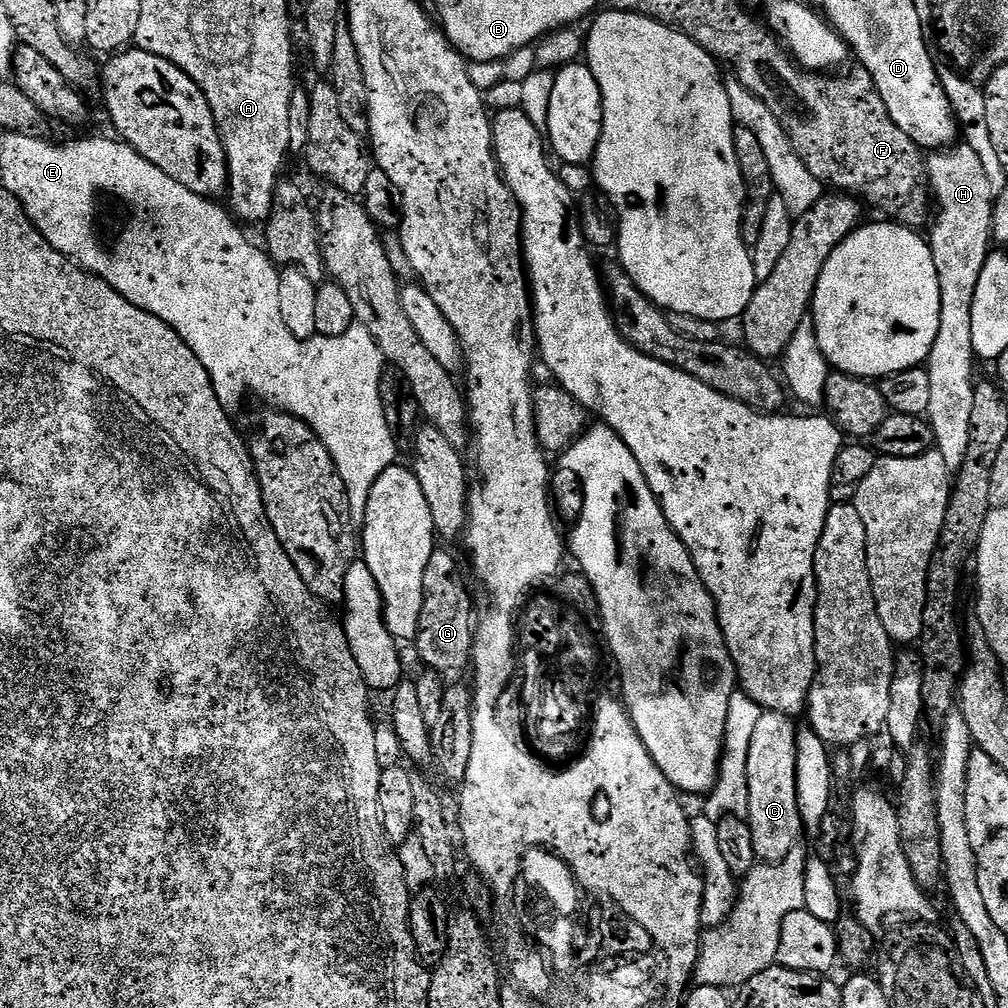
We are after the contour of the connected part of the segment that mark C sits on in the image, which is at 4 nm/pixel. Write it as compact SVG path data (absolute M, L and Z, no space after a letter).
M764 710L755 723L754 734L751 735L749 758L747 759L747 781L749 782L749 812L747 817L750 834L754 838L754 854L757 861L766 864L777 864L784 860L794 846L801 843L800 832L805 831L798 806L798 786L796 785L796 738L798 728L793 721L780 712Z

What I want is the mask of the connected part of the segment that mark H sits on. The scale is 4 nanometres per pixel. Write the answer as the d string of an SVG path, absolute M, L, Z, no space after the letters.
M967 142L957 143L947 150L933 151L926 163L930 192L934 197L930 243L940 287L938 338L934 338L934 346L926 361L930 378L930 406L926 419L932 426L935 451L946 458L949 473L955 474L966 459L966 446L970 446L970 413L974 407L974 353L970 326L974 290L978 290L982 266L990 255L988 244L993 243L994 193L990 181L986 179L982 158Z

